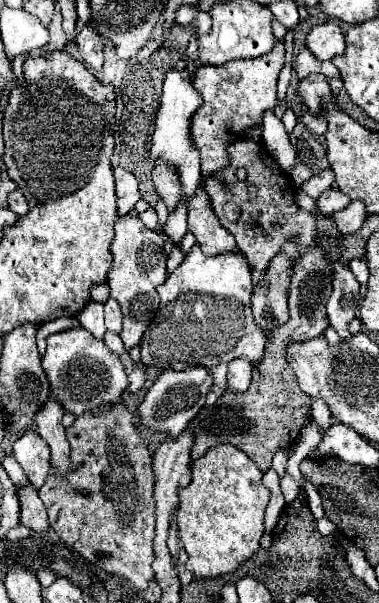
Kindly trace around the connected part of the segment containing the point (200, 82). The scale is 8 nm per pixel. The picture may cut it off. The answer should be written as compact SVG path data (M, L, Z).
M280 40L274 48L252 60L232 60L224 66L198 66L192 74L194 88L202 94L202 108L192 116L192 140L200 148L202 176L226 166L226 146L246 134L248 128L262 122L262 114L276 106L276 82L284 66L286 46Z

